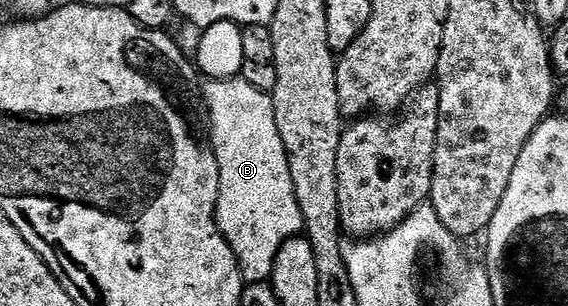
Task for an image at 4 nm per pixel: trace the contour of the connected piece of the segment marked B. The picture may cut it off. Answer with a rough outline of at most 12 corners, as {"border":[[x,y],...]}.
{"border":[[201,82],[218,229],[246,283],[303,232],[274,99]]}

